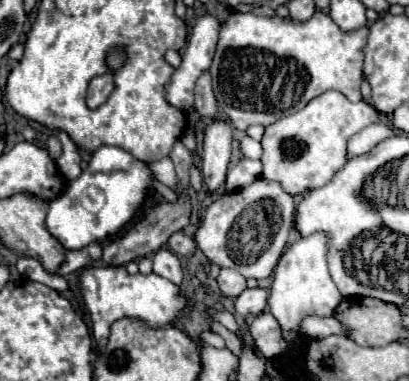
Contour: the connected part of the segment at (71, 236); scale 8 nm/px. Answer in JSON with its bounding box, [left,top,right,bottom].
[47,145,153,251]

